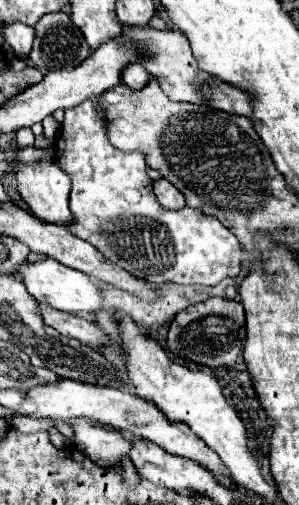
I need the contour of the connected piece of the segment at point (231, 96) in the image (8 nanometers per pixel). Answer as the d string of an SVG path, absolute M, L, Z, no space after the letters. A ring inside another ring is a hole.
M126 27L122 29L122 39L132 41L138 49L150 51L150 61L144 61L142 65L154 75L162 87L162 91L172 101L188 101L196 105L208 105L226 113L252 117L252 95L248 91L240 91L240 87L232 87L230 83L224 83L222 79L216 79L214 75L208 75L198 67L198 61L192 55L190 43L184 33L180 31L156 31L152 27Z

